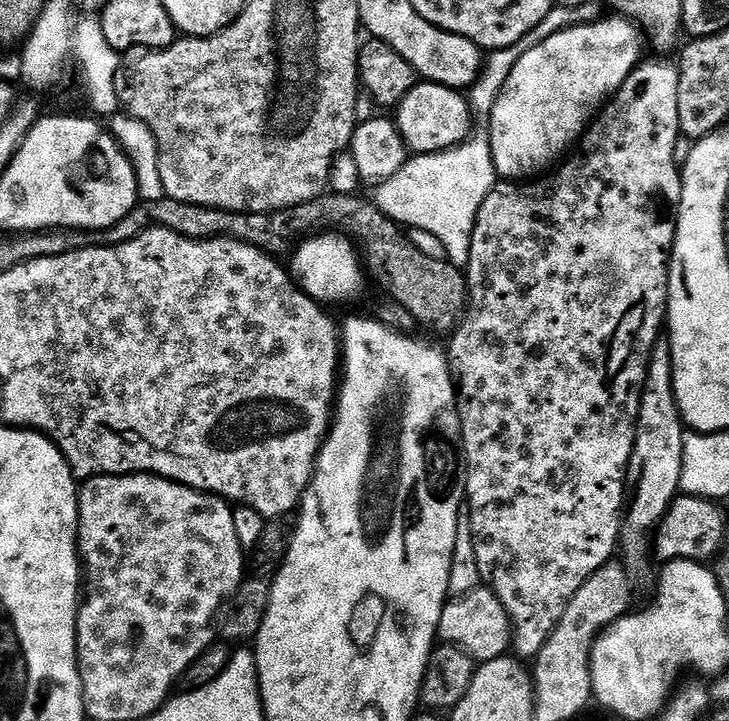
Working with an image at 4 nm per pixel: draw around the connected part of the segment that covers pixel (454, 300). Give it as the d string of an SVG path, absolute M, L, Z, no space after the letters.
M325 194L299 204L296 208L286 208L279 212L227 212L221 208L207 208L201 204L163 198L137 203L130 214L126 214L126 218L95 233L94 240L100 246L121 244L134 239L147 228L165 228L189 236L191 240L241 240L262 249L269 256L280 258L284 251L287 253L301 238L330 227L342 229L359 245L366 257L367 267L371 271L373 268L386 283L392 284L391 299L400 303L403 311L407 314L409 312L418 323L445 334L451 333L460 323L468 306L468 281L465 273L457 265L449 264L447 259L439 261L426 258L411 243L401 225L385 216L384 211L377 208L371 199L359 200L356 196Z

